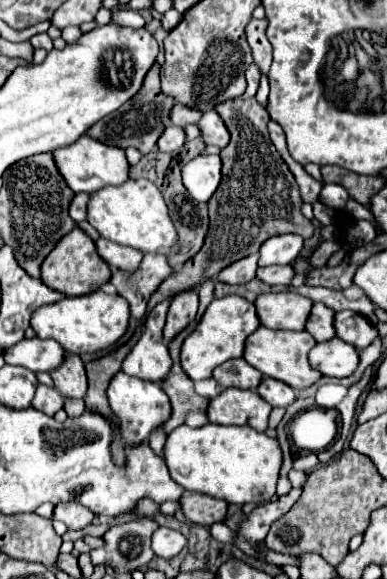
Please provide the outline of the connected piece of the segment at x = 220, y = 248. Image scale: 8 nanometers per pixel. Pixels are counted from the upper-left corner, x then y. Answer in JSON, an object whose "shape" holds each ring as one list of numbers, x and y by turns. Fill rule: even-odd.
{"shape":[[238,99,224,101,218,105,218,115,224,119,230,131,230,143,220,151,222,157,222,183,216,189,214,197,208,201,210,207,210,231,206,235,204,247,174,275,170,275,150,297,148,311,162,301,182,289,190,289,198,285,202,277,212,277,230,263,258,253,260,245,274,235,296,233,302,239,312,237,314,225,302,215,298,185,282,161,272,141,268,139,266,123,270,121,268,111,258,105,256,99]]}

